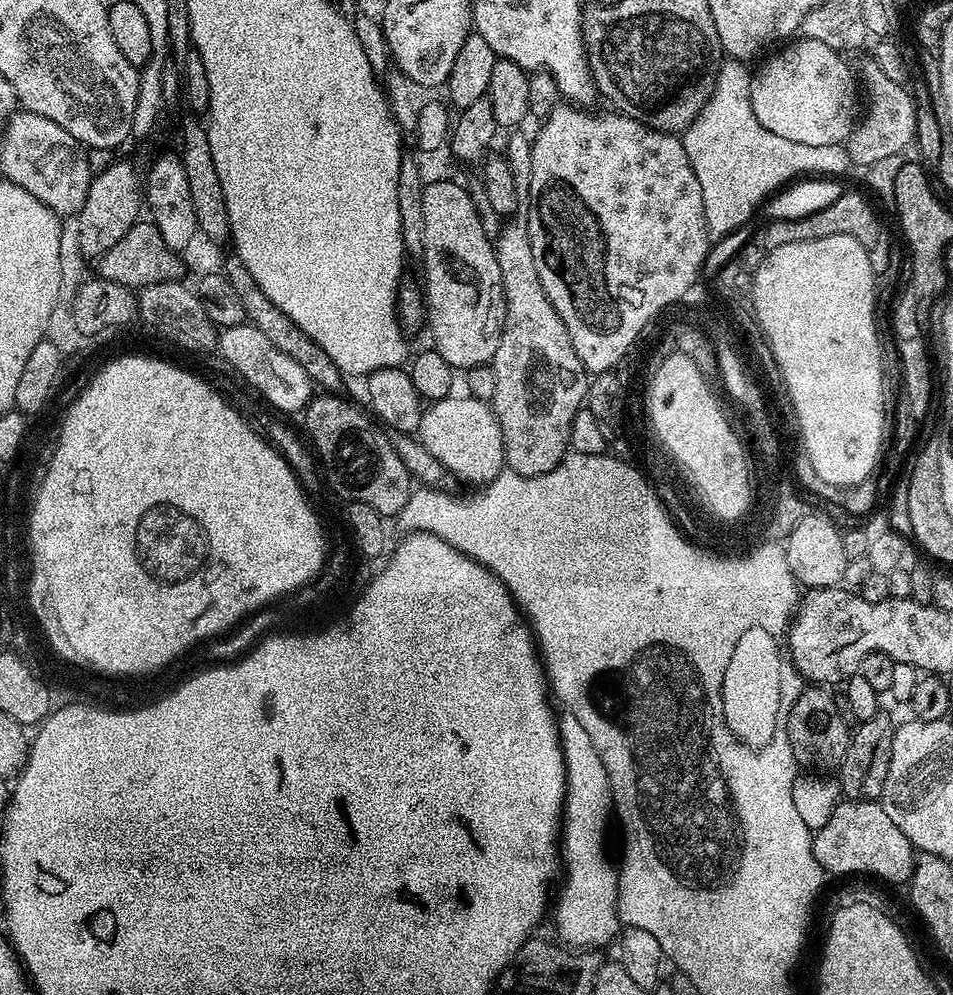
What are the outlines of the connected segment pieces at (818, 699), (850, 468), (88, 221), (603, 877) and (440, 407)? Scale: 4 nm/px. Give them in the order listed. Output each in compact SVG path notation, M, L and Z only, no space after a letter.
M824 686L805 687L804 691L800 693L799 698L796 699L796 701L794 702L794 706L792 707L792 709L788 711L788 737L790 738L790 742L792 743L792 749L794 750L794 754L796 755L797 761L799 761L799 763L803 765L803 767L805 764L805 766L808 767L805 769L808 770L832 770L832 767L833 769L835 769L837 766L840 766L842 764L844 756L848 750L848 744L850 741L850 728L848 732L848 724L846 721L844 721L845 713L842 711L842 708L841 708L842 713L840 713L840 708L838 705L836 705L835 698L832 697L831 694L828 692L831 691L829 691L829 689Z
M840 234L834 238L818 238L814 242L794 242L791 246L778 246L770 253L760 266L758 266L757 276L754 278L754 290L756 296L753 300L753 308L758 310L758 315L764 320L764 329L772 336L772 344L781 355L780 364L786 375L788 375L788 384L790 392L796 396L796 408L798 409L798 418L804 423L804 438L802 440L804 452L812 452L812 465L819 470L821 476L825 476L834 486L851 486L853 482L859 482L860 476L868 473L868 468L872 468L872 460L876 460L876 448L880 448L880 424L884 424L884 412L880 412L880 360L876 360L876 335L872 333L872 272L868 272L868 260L864 260L864 252L860 244L854 243L854 238L848 238L846 234Z
M116 162L93 177L82 210L82 249L87 260L98 260L118 239L135 225L142 214L143 181L128 162Z
M572 716L564 720L564 744L568 744L568 764L572 764L572 820L568 824L572 884L568 884L564 904L560 904L560 932L564 932L567 940L572 940L572 950L593 950L612 939L613 943L622 928L622 917L618 907L612 903L612 896L616 896L616 876L612 876L612 864L608 864L608 856L604 856L608 780L604 780L606 766L602 760L596 760L596 752L592 752L588 736L580 732L580 724L576 724Z
M453 394L429 403L420 419L419 442L444 467L445 471L468 484L486 486L504 471L504 443L496 414L483 400L471 394Z

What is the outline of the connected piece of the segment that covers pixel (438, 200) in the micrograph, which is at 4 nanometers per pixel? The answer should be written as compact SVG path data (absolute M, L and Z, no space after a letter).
M436 180L425 183L422 194L423 225L425 226L424 280L422 291L426 301L426 328L432 331L434 350L450 362L454 370L483 368L494 358L500 335L504 329L504 291L502 270L498 270L495 243L488 240L484 220L472 201L472 196L460 184L452 180Z

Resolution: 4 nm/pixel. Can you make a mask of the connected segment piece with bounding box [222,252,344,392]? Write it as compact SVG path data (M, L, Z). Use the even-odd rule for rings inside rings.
M235 252L227 253L224 257L222 270L246 311L246 322L254 325L262 334L265 334L266 338L273 342L274 346L278 347L278 350L294 358L306 370L317 387L322 386L321 389L326 392L339 391L342 379L344 379L340 368L317 343L313 342L304 331L297 327L296 323L288 315L282 313L274 302L266 298L261 288L254 282L254 276L250 274L250 270L246 269L241 256Z

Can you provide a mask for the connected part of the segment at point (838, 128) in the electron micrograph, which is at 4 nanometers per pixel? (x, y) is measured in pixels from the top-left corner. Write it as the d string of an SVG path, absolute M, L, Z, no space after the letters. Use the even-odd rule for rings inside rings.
M796 38L776 51L771 53L773 56L760 69L755 69L752 78L750 102L754 106L754 118L758 118L758 122L762 122L766 130L771 130L773 134L779 134L790 142L802 142L802 146L843 145L858 119L858 80L854 75L854 68L844 61L847 59L841 53L826 46L826 42Z

